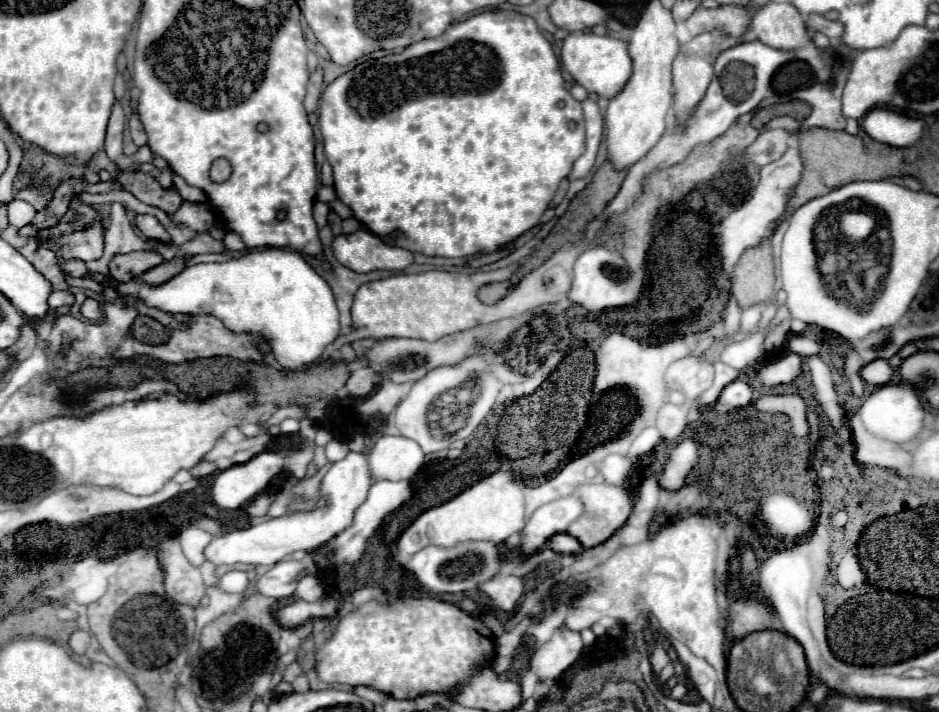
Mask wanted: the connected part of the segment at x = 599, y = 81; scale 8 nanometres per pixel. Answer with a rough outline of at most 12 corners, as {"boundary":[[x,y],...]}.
{"boundary":[[569,33],[561,63],[589,93],[615,97],[631,75],[627,43]]}

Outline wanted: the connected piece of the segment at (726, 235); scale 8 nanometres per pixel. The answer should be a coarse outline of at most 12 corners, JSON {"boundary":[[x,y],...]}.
{"boundary":[[797,145],[715,227],[723,269],[769,237],[801,181]]}

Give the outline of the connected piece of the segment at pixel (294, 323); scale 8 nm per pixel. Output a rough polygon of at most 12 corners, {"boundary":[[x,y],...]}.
{"boundary":[[291,249],[115,283],[117,303],[209,313],[285,369],[339,335],[327,281]]}

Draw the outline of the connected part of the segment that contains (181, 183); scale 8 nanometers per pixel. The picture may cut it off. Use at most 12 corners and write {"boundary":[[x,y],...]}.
{"boundary":[[173,173],[173,187],[185,201],[203,201],[203,191]]}

